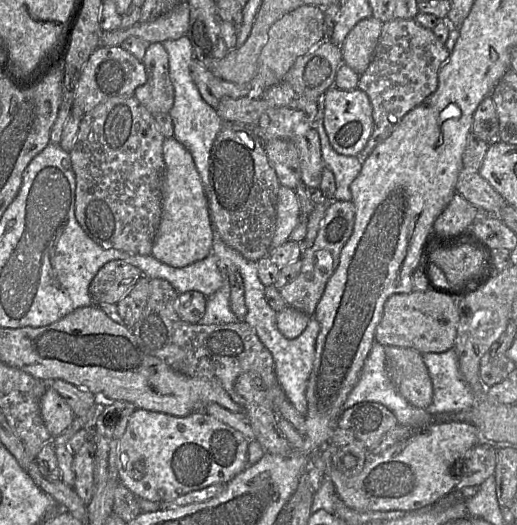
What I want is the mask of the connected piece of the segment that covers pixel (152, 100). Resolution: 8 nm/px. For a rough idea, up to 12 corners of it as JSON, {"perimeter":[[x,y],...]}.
{"perimeter":[[161,42],[143,58],[147,81],[134,96],[152,114],[174,105],[168,53]]}

